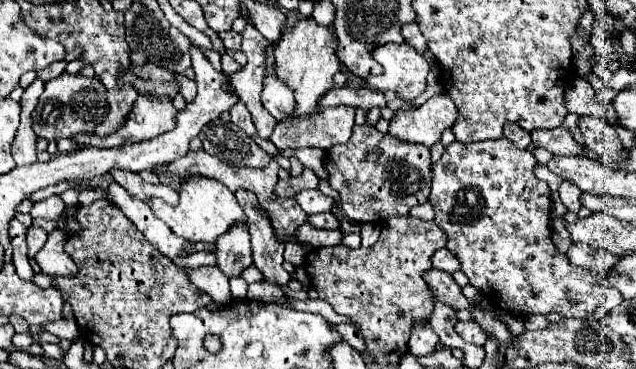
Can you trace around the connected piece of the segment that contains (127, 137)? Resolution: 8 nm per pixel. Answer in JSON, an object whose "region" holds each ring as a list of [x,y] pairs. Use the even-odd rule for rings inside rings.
{"region":[[[139,96],[137,102],[133,102],[131,112],[125,118],[125,126],[121,126],[117,132],[109,136],[97,136],[97,134],[75,134],[73,140],[79,148],[119,148],[125,144],[139,144],[143,140],[155,138],[159,134],[165,134],[173,130],[175,126],[175,114],[177,108],[173,102],[165,98],[145,98]]]}

